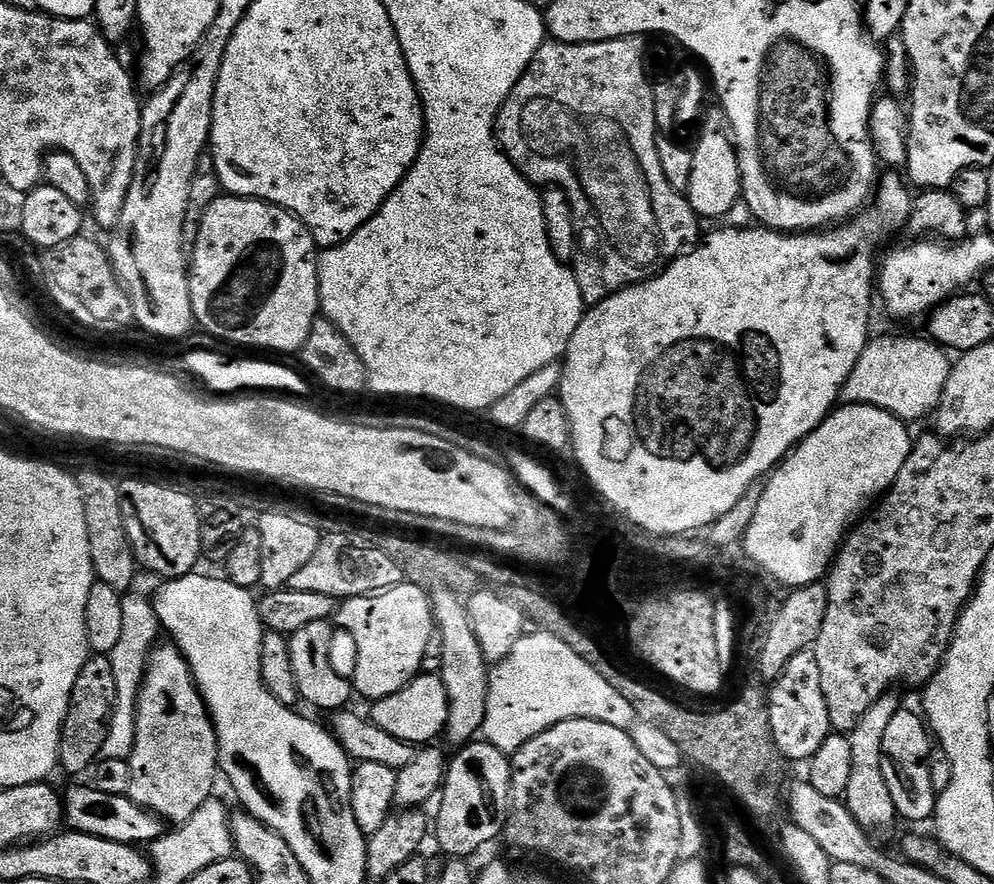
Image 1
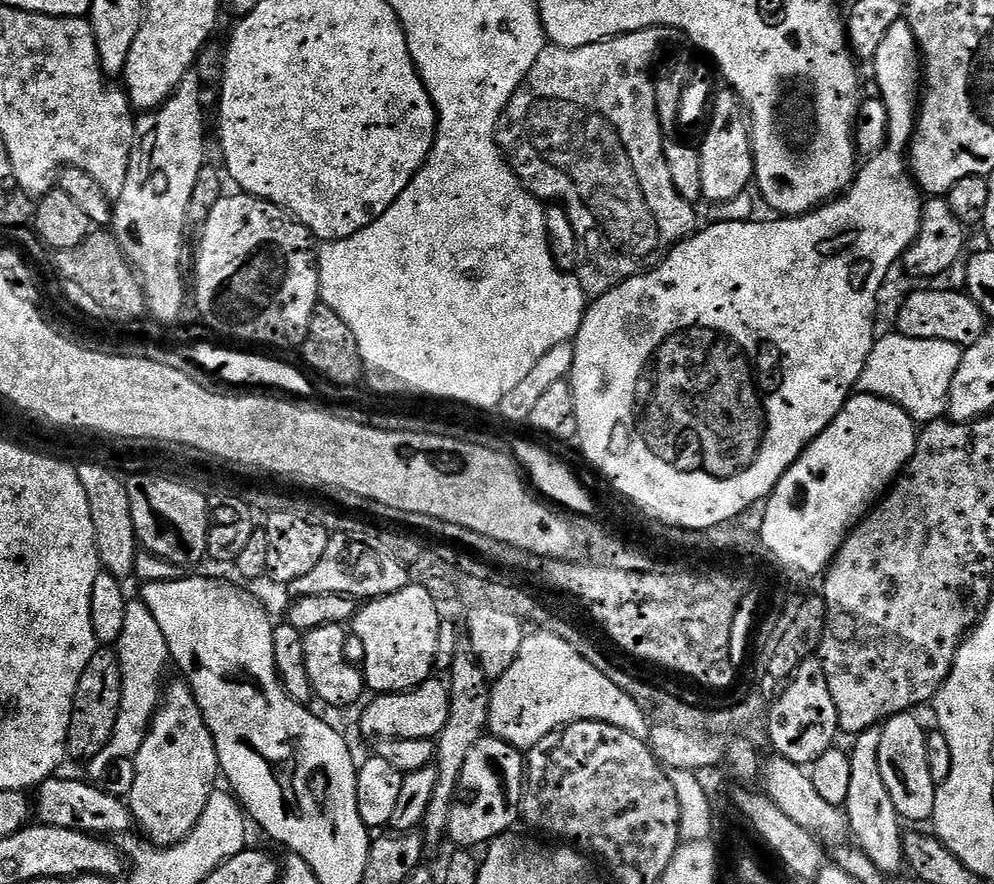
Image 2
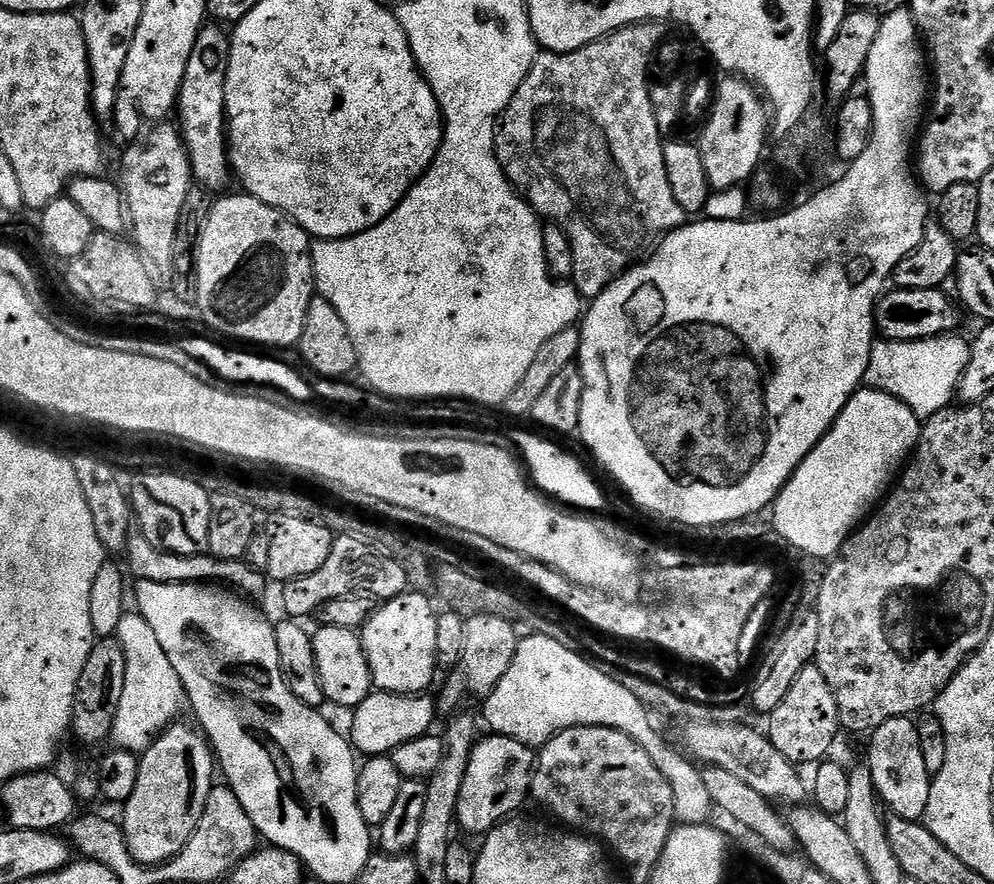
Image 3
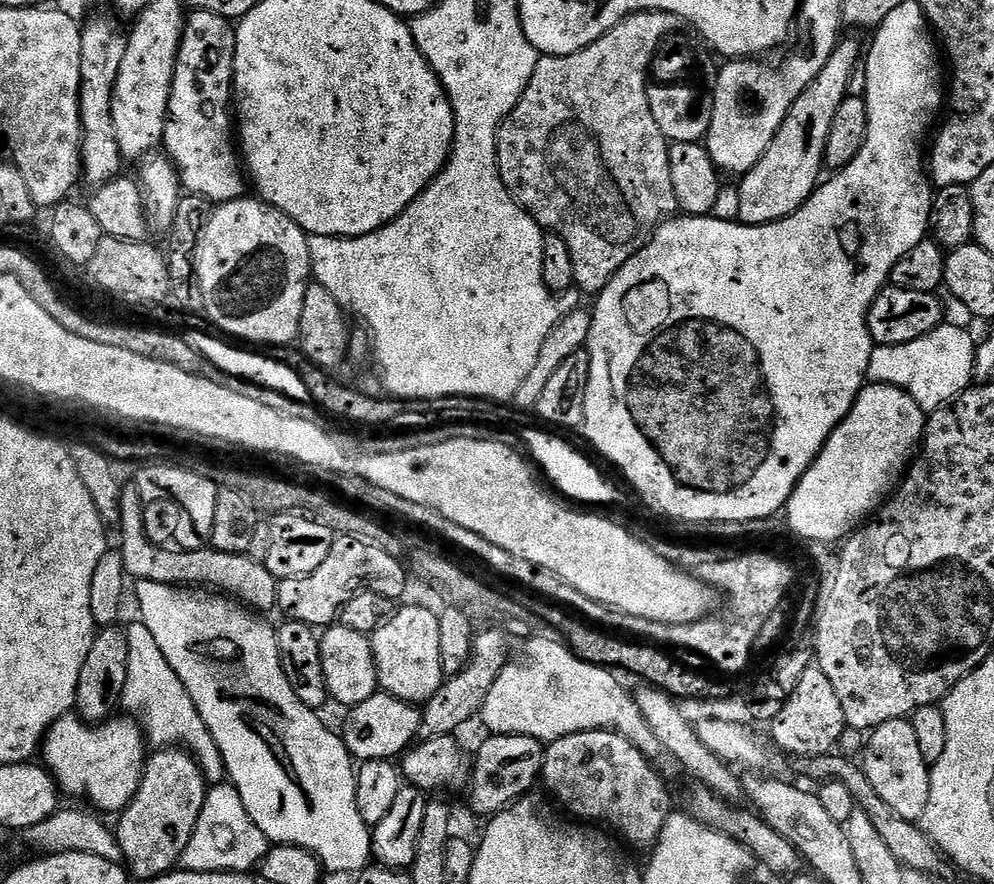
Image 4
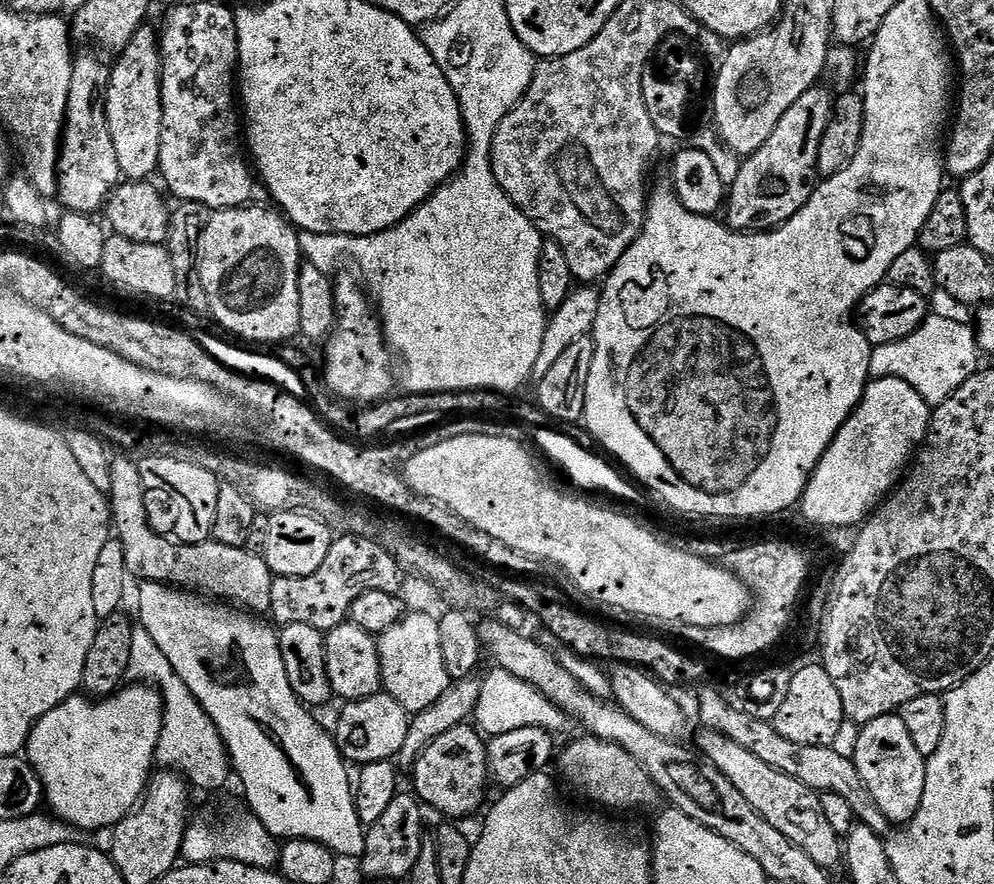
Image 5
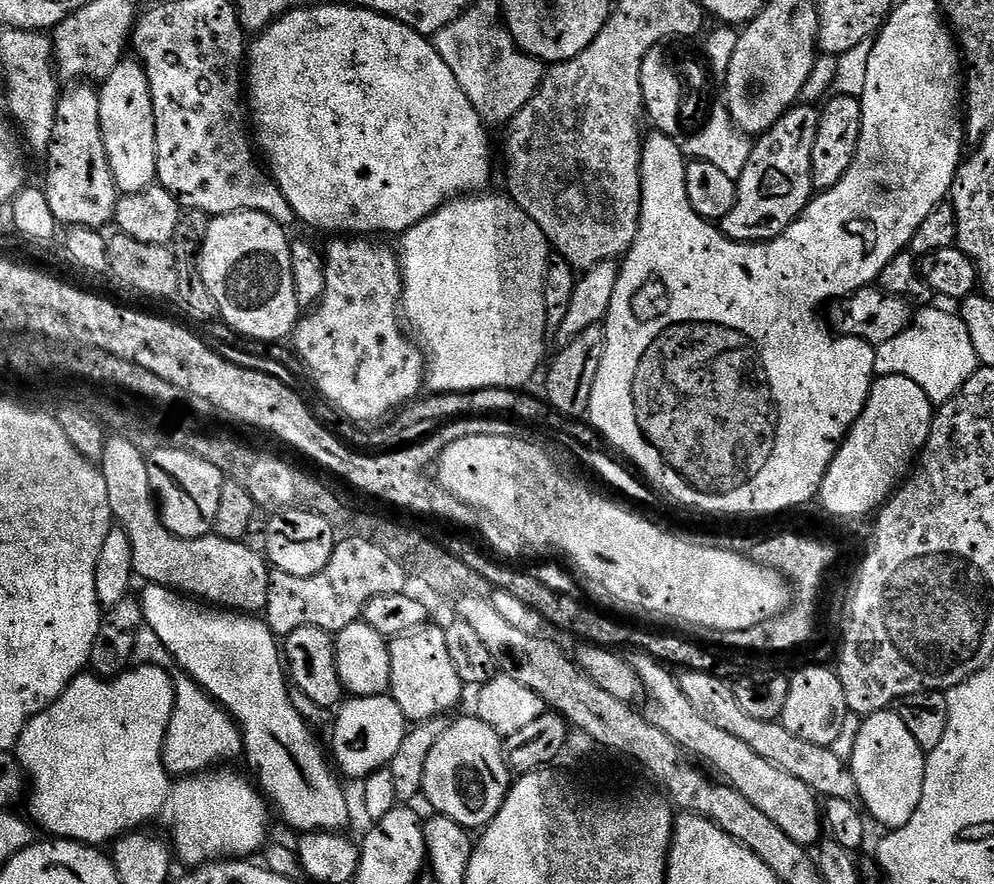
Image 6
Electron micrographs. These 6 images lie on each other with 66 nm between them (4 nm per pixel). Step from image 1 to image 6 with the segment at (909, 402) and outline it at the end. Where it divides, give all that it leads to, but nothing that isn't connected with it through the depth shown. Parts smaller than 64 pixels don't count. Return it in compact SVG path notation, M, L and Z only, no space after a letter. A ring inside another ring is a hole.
M921 307L912 317L912 325L902 330L898 338L875 345L874 370L880 378L901 376L910 378L910 382L918 382L933 405L939 406L960 393L964 383L976 373L978 361L964 319L936 307Z

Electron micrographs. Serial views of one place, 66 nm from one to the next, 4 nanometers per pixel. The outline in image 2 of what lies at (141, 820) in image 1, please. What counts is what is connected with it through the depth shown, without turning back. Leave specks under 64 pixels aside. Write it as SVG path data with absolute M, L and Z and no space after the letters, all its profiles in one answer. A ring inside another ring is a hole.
M44 780L35 789L34 816L41 824L62 826L66 830L78 830L97 834L102 838L115 838L133 831L132 811L121 797L111 796L103 787L83 784L80 780Z

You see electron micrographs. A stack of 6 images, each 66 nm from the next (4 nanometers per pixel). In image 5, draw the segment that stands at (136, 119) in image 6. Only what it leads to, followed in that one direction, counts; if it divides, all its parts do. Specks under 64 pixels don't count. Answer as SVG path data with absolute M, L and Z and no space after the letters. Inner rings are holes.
M154 27L139 28L111 65L112 77L104 90L104 113L110 124L110 139L118 154L125 181L148 180L157 175L162 146L162 90L160 89L160 45Z

